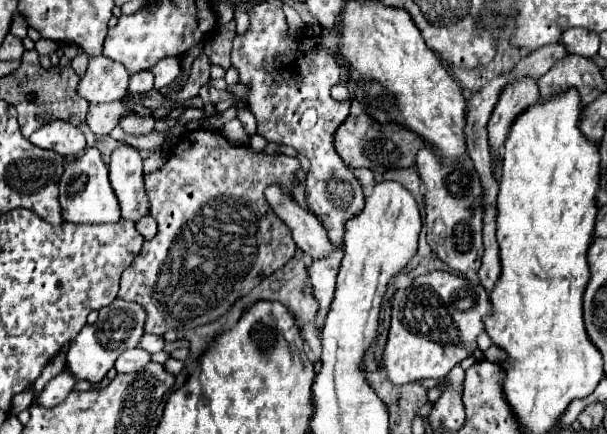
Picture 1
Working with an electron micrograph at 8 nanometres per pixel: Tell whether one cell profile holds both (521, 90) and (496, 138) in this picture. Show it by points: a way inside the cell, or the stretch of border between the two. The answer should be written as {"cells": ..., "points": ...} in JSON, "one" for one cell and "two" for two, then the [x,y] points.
{"cells":"one","points":[[507,114]]}

